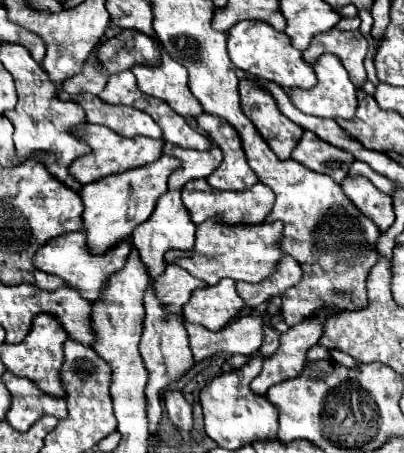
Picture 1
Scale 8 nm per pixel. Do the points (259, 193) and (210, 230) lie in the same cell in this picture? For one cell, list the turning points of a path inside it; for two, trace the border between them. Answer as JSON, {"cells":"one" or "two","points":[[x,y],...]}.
{"cells":"two","points":[[197,225],[201,225],[206,220],[209,220],[213,217],[221,218],[225,223],[233,225],[254,225],[265,221]]}

